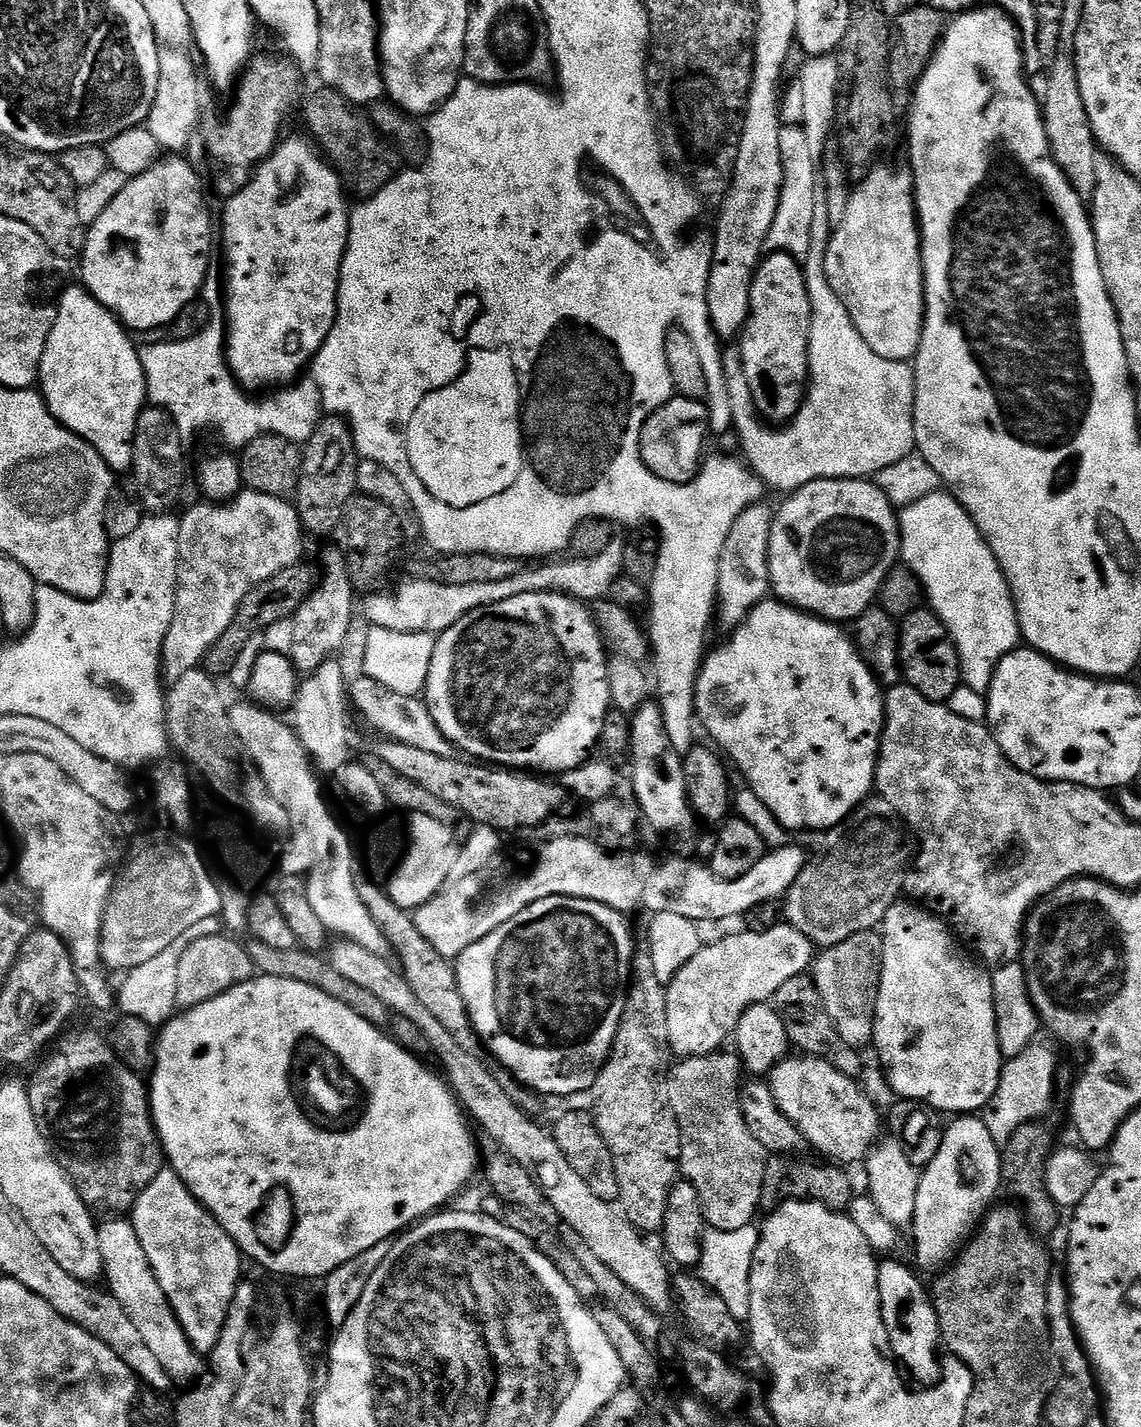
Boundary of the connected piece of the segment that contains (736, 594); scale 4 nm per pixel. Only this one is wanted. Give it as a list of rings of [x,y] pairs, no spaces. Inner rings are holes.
[[[762,502],[755,503],[740,514],[722,550],[716,594],[716,618],[727,630],[738,628],[770,592],[768,550],[774,512],[764,505]]]

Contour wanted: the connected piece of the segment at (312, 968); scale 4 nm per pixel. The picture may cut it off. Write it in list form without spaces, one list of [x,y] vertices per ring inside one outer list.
[[[253,939],[247,943],[247,950],[251,956],[253,967],[261,974],[270,977],[290,978],[291,980],[302,982],[322,990],[329,994],[335,1001],[342,1002],[349,1006],[354,1014],[366,1019],[376,1028],[389,1027],[392,1022],[392,1015],[389,1009],[373,993],[367,992],[362,986],[355,985],[353,981],[348,981],[342,974],[334,970],[332,964],[317,953],[310,953],[299,947],[280,950],[272,948],[260,940]]]

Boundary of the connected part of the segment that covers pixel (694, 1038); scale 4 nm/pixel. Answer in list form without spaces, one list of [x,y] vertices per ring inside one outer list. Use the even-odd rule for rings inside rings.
[[[779,923],[765,932],[740,932],[713,944],[705,943],[678,970],[666,988],[668,1041],[677,1057],[711,1056],[721,1051],[747,1008],[771,1001],[786,982],[805,975],[813,967],[812,941],[791,924]]]

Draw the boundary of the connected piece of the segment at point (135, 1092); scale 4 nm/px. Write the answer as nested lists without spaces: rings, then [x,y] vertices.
[[[94,1067],[72,1078],[60,1090],[60,1096],[52,1099],[50,1104],[54,1110],[49,1116],[43,1110],[37,1111],[38,1130],[42,1130],[52,1153],[56,1155],[56,1161],[63,1166],[65,1176],[72,1181],[78,1194],[84,1199],[84,1205],[96,1214],[131,1213],[140,1192],[146,1190],[150,1182],[154,1182],[154,1178],[166,1164],[160,1137],[156,1135],[156,1123],[152,1120],[149,1085],[118,1086],[118,1080],[112,1080],[112,1070]]]

